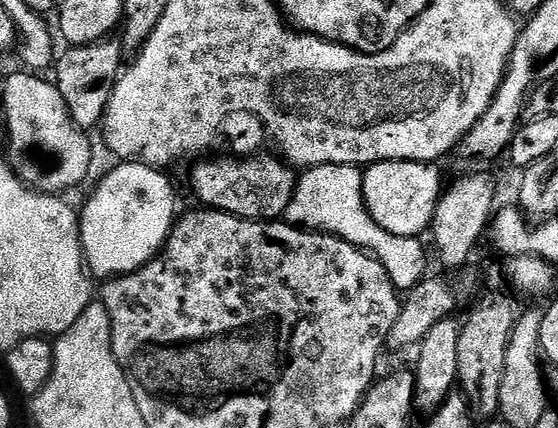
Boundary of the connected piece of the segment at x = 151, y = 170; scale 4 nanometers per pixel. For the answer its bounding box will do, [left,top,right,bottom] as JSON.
[78,161,178,279]

